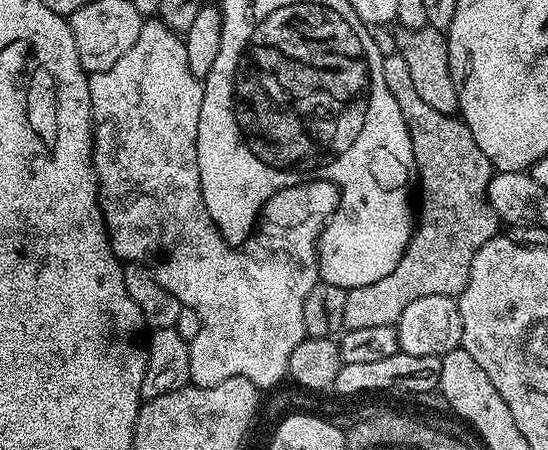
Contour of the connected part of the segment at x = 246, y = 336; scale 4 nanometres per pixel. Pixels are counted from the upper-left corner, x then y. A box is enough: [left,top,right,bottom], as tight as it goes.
[89,21,320,389]

